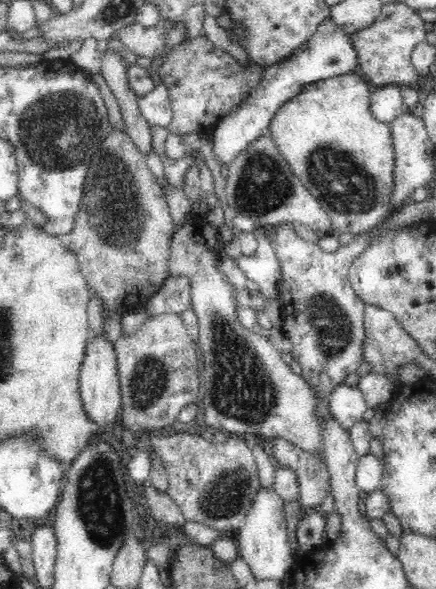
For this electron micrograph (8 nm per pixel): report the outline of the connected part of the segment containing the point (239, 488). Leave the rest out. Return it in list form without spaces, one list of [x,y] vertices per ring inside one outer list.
[[[181,432],[161,439],[151,438],[150,449],[161,459],[168,474],[169,489],[167,493],[179,505],[187,521],[203,523],[212,529],[219,529],[230,535],[234,533],[235,529],[240,529],[244,525],[246,514],[250,511],[252,503],[261,489],[258,467],[246,439],[247,437],[238,434],[229,434],[222,443],[218,441],[209,443],[200,434]]]

